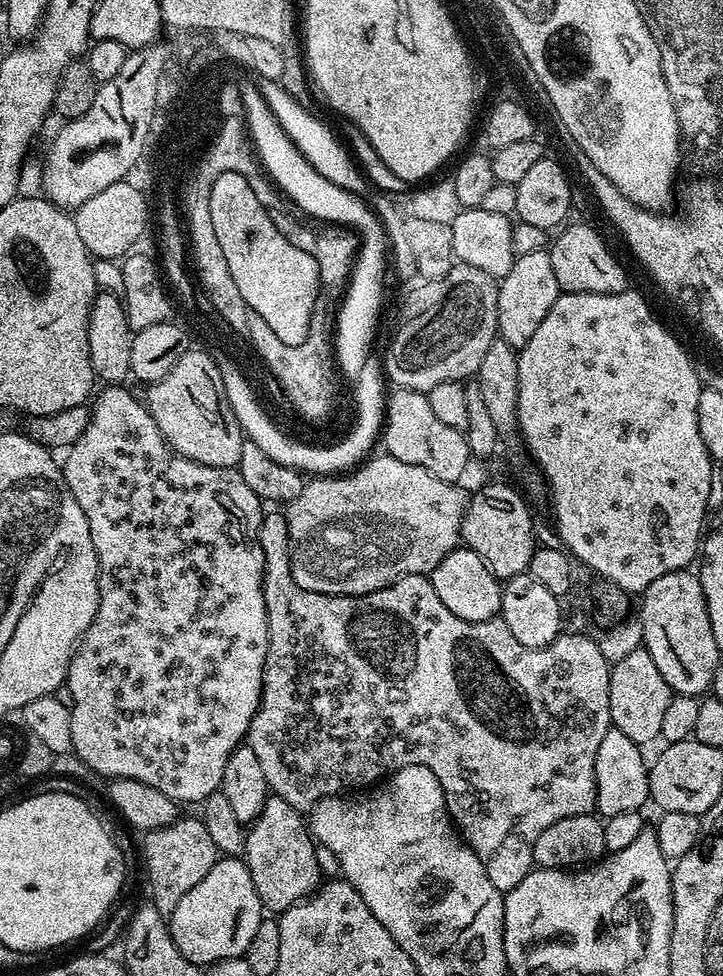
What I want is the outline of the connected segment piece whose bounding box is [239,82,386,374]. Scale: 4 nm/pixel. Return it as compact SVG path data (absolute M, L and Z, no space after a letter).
M241 83L242 119L248 129L253 149L264 172L273 181L276 188L287 197L297 209L317 216L323 222L351 226L362 237L362 243L355 257L355 265L350 273L350 283L346 295L339 305L338 319L334 324L334 360L348 374L362 370L362 362L370 354L372 331L376 328L376 315L380 312L380 295L384 292L384 260L380 255L386 252L384 228L380 220L367 208L361 197L352 195L346 189L339 188L334 182L327 181L299 152L298 146L291 141L285 130L279 125L278 118L266 104L260 89L255 83Z

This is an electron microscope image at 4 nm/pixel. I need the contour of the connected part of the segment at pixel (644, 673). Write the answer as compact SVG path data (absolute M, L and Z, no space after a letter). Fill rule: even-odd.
M641 646L630 650L626 658L615 661L611 665L610 674L610 718L612 727L622 730L626 738L630 738L635 744L647 746L651 740L660 740L662 730L662 717L666 706L670 706L673 698L673 690L662 678L658 666L654 666L654 658Z

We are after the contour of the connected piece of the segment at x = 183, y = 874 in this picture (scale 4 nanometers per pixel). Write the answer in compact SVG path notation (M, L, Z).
M181 815L170 826L153 828L143 833L144 872L148 875L148 888L152 891L150 902L165 918L172 915L174 906L182 902L185 894L190 894L206 874L216 865L218 851L209 831L200 818L195 815Z

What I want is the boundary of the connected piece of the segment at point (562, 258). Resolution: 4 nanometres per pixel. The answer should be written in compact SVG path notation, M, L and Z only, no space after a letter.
M571 224L550 244L550 263L554 266L554 278L558 278L561 292L618 294L625 291L629 287L628 276L624 273L623 266L616 261L615 254L608 249L607 242L590 225Z

